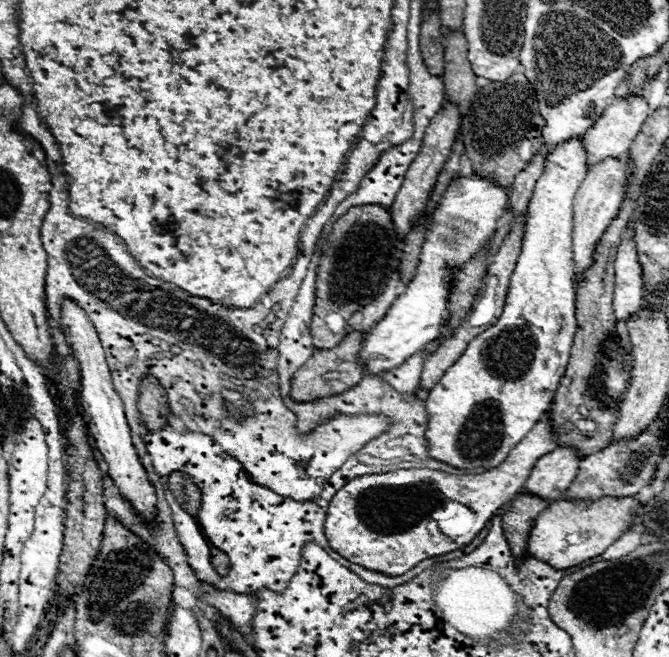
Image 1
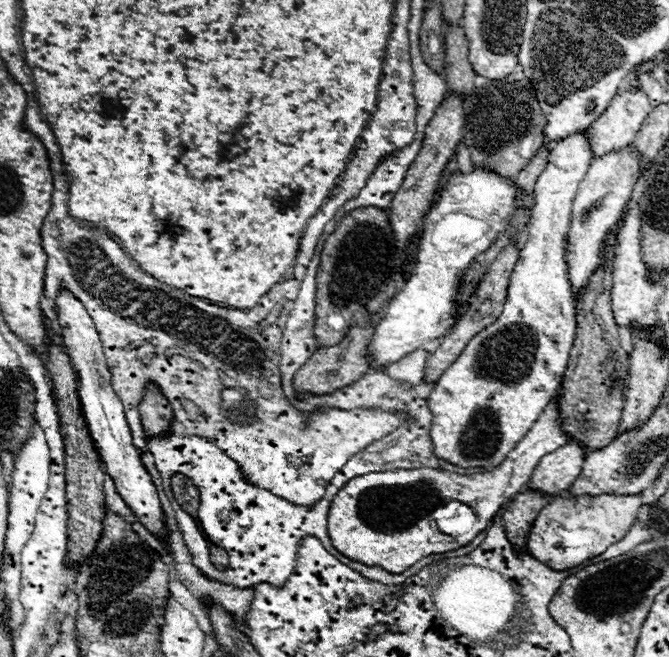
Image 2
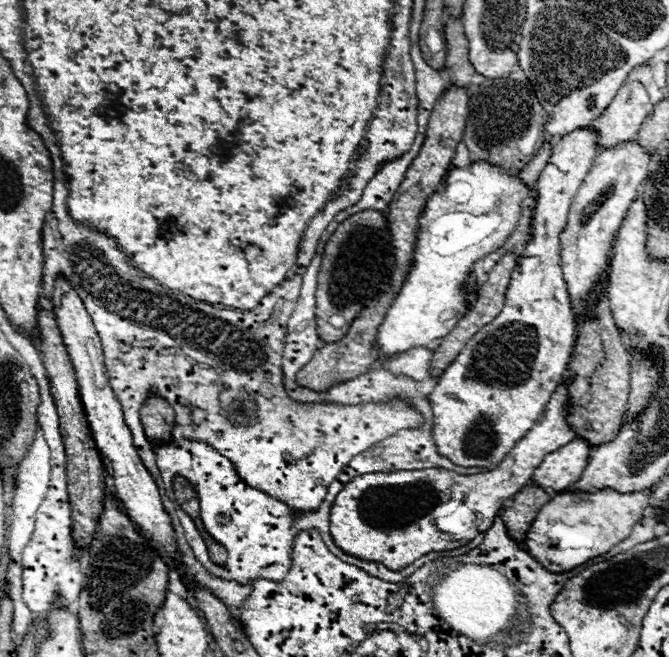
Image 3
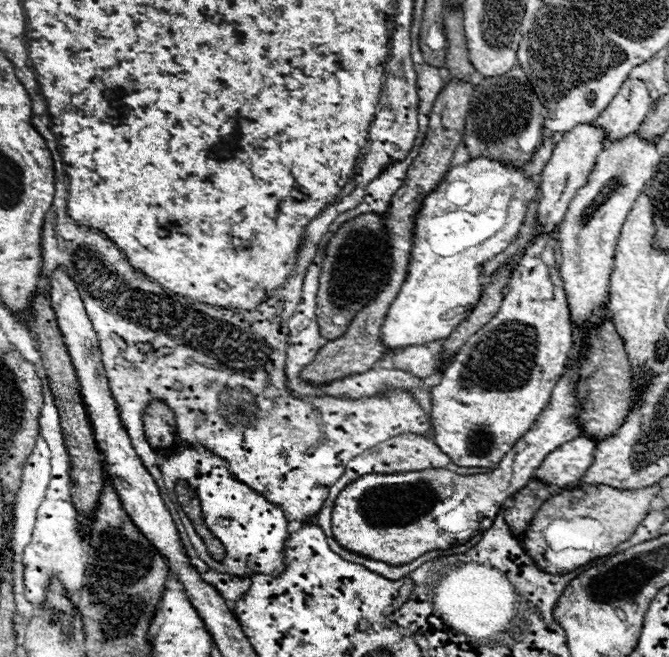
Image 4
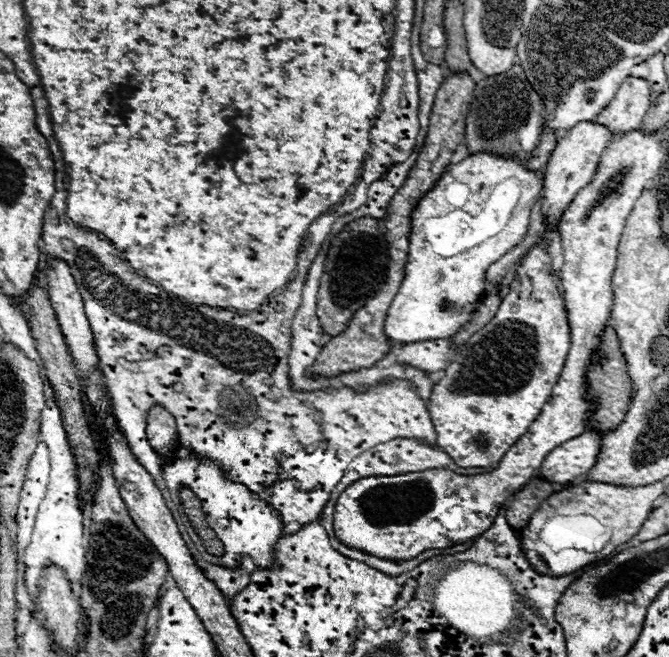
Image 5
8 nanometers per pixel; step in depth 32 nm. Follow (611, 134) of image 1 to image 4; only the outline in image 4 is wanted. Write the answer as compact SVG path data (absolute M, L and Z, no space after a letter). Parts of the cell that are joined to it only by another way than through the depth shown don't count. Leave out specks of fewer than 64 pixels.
M626 80L610 106L596 118L594 126L604 130L604 144L612 144L618 140L636 134L642 120L650 112L652 100L646 90L646 84L640 80Z

